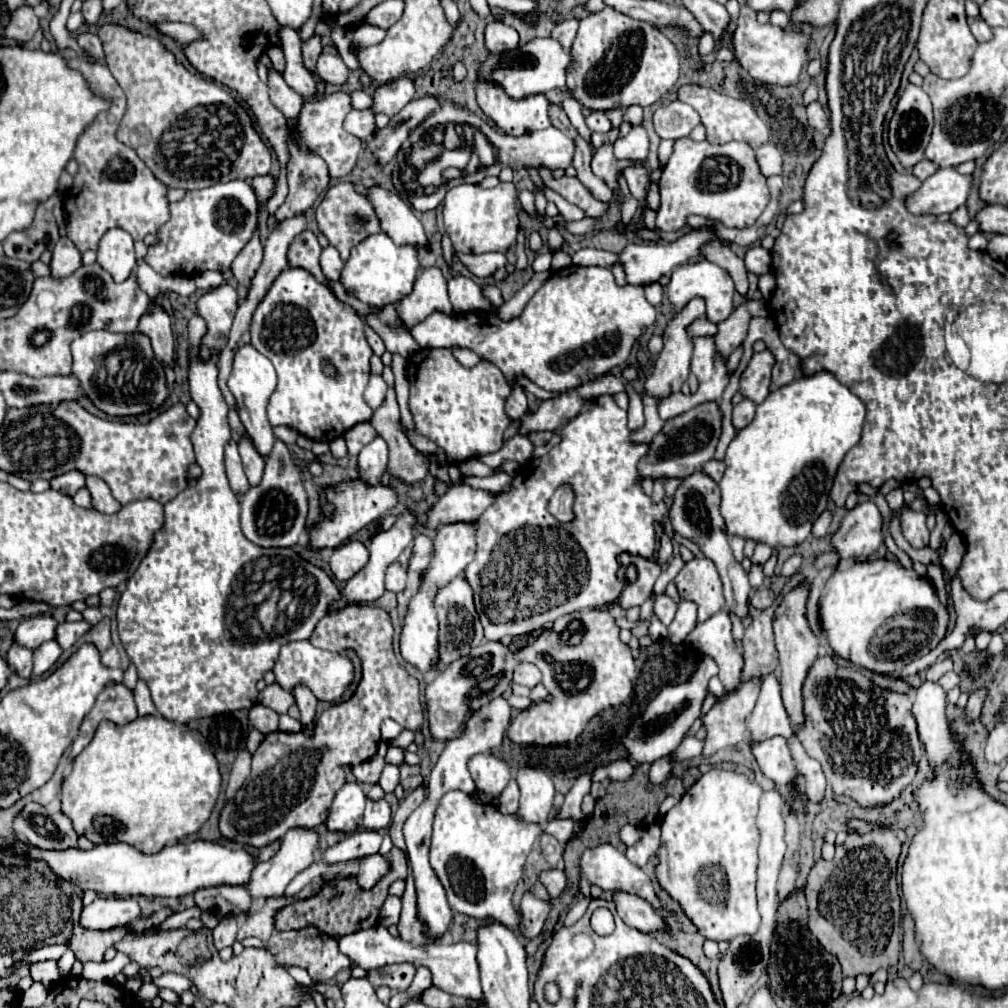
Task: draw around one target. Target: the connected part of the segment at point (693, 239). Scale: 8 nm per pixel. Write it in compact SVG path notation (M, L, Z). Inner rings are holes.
M698 226L698 228L692 228L690 232L682 234L676 242L670 242L670 244L634 244L632 242L618 254L618 260L626 268L628 284L652 284L652 282L658 282L660 276L670 274L674 268L698 258L702 254L702 248L708 242L724 242L724 240L716 234L714 226Z

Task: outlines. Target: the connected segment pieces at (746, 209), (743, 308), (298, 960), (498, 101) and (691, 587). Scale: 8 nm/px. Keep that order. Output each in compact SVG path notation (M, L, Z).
M682 138L674 142L674 152L660 176L660 212L656 228L662 232L680 230L686 226L688 214L698 214L722 222L728 228L746 228L756 222L770 202L766 176L760 172L756 154L746 142L712 144L708 140L696 142Z
M744 300L724 322L718 324L718 334L714 336L718 344L718 352L722 356L730 356L746 338L750 320L756 316L768 316L766 302L756 300Z
M302 928L302 930L292 930L292 932L274 932L268 940L268 952L274 956L274 960L280 966L306 968L314 982L324 982L324 980L336 976L340 970L352 966L350 958L338 952L334 938L324 934L324 932L318 932L316 928Z
M478 76L476 78L476 100L478 100L478 106L482 108L482 112L488 118L492 118L496 122L496 126L502 128L510 136L522 136L522 134L526 134L526 130L534 132L534 130L552 126L550 114L548 114L548 108L550 108L552 102L548 100L546 94L534 94L534 96L526 96L526 98L512 98L496 82L484 80L482 76Z
M695 558L686 562L680 574L674 578L682 600L694 600L698 604L698 620L706 620L722 606L722 582L712 560Z

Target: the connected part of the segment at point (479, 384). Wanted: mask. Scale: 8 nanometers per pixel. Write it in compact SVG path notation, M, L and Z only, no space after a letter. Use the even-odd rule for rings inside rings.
M424 348L412 356L410 382L410 410L416 430L444 448L448 460L464 462L502 448L502 434L510 424L504 406L512 386L494 364L482 360L474 368L464 368L450 350Z

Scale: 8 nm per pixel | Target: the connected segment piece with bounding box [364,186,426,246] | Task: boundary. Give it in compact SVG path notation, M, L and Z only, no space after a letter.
M368 186L364 188L364 194L376 210L380 228L396 244L426 244L426 234L420 220L398 194L382 186Z

